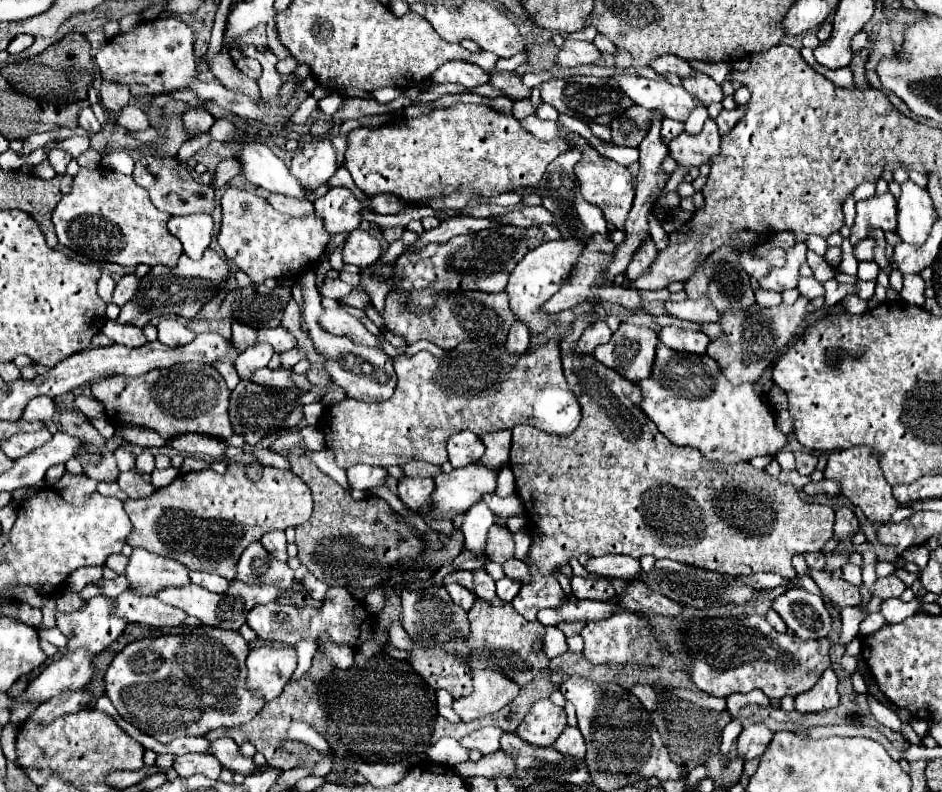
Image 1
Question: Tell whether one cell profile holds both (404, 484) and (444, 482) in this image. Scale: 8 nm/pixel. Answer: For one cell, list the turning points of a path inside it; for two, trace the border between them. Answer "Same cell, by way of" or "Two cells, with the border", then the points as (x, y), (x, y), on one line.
Two cells, with the border (414, 511), (418, 511), (419, 509), (422, 509), (424, 506), (430, 504), (433, 489), (435, 489), (434, 478)

